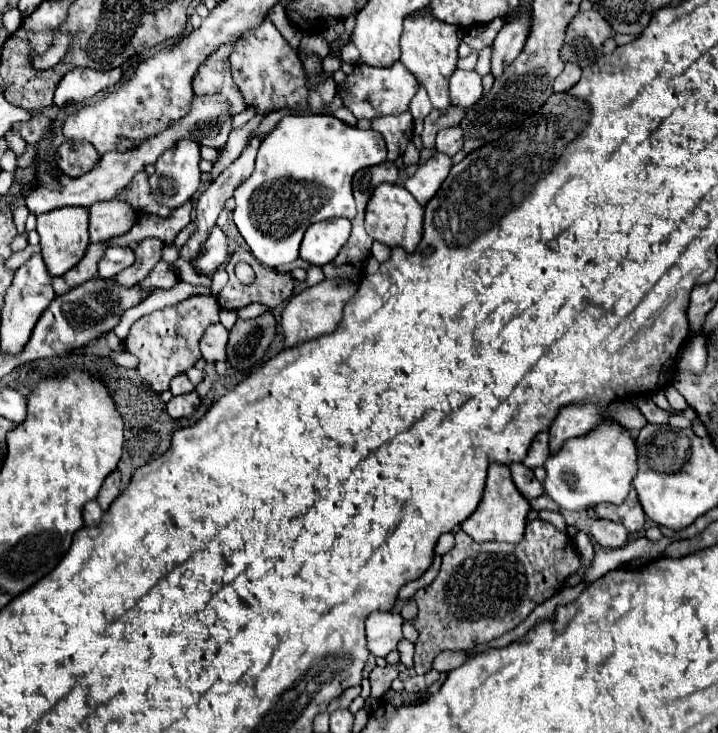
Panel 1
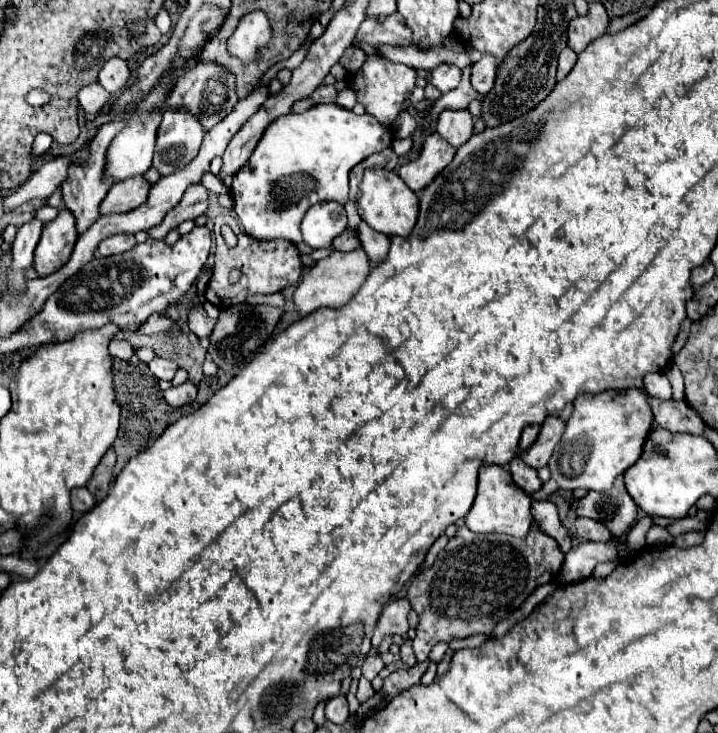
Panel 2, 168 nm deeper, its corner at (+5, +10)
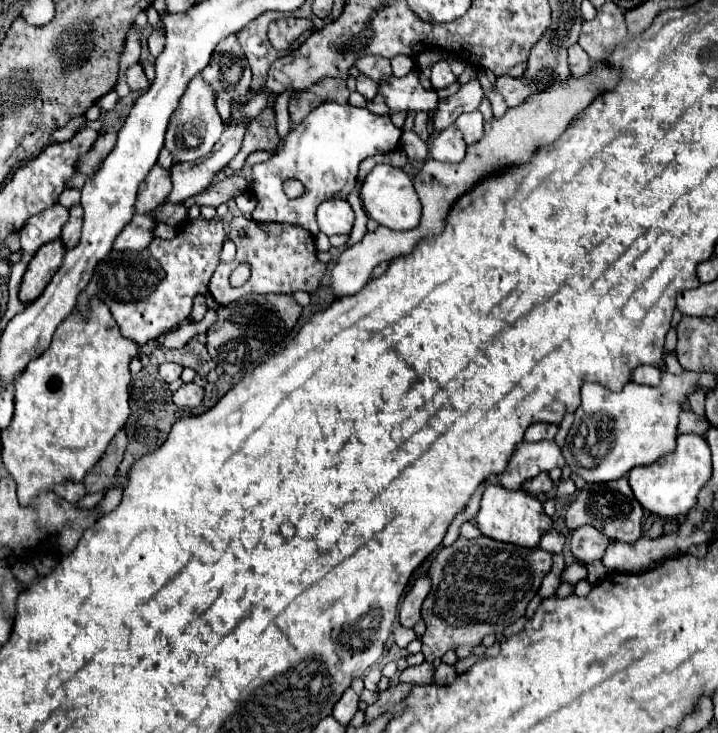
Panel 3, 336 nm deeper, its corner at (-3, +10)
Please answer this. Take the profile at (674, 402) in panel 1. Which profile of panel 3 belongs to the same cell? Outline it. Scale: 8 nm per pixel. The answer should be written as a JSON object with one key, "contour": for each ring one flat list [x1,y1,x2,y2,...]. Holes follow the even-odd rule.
{"contour":[[639,366,633,370,633,382,647,384,647,386,659,386,661,384,661,370,655,366]]}

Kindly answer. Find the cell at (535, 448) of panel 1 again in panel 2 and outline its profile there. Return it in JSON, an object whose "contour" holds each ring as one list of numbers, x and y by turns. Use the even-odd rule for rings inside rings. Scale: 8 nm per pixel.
{"contour":[[533,424,533,426,525,426,525,430,521,432,521,440,519,440,519,450,527,450,539,436,539,424]]}

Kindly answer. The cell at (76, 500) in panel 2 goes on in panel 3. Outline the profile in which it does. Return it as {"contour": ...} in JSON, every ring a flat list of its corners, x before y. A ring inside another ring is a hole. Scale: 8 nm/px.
{"contour":[[65,482,65,486,57,486,57,492,61,498,65,498,67,502,79,502,87,492,85,492,85,486,81,482]]}

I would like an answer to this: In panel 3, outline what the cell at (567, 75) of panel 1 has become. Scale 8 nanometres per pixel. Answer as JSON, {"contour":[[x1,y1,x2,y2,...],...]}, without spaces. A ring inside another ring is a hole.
{"contour":[[573,44,569,48,569,68,571,68,571,76,575,76,575,78,585,76,591,70,589,66,595,66,593,60,589,58,589,54,579,44]]}

